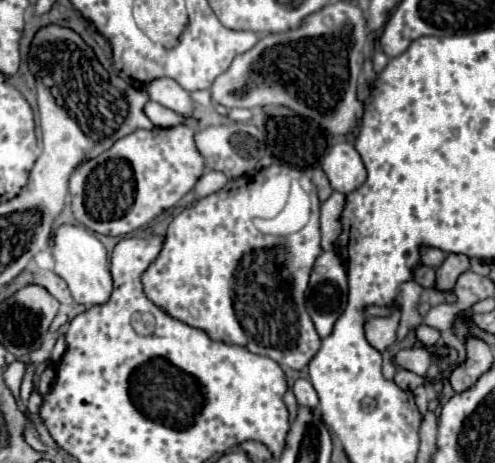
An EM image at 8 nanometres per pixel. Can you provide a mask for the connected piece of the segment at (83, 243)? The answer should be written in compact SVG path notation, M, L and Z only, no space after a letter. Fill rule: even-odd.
M62 225L60 229L56 229L54 259L56 259L54 273L58 273L66 281L74 303L84 307L94 307L94 305L104 305L110 299L112 275L110 275L110 267L106 259L106 249L88 229L72 227L72 225Z

